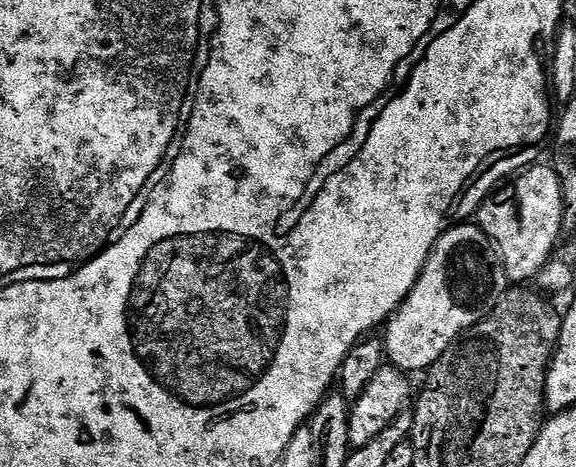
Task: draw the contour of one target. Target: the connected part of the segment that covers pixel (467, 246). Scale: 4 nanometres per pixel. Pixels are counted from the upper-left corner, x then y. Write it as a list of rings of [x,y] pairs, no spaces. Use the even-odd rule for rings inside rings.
[[[465,221],[455,227],[451,227],[441,235],[432,249],[432,254],[428,256],[426,265],[422,269],[414,289],[408,291],[404,296],[402,305],[385,326],[384,340],[387,362],[402,372],[427,372],[440,360],[448,348],[454,345],[474,324],[480,323],[483,319],[482,311],[473,312],[464,305],[458,305],[452,295],[450,279],[501,279],[502,281],[508,279],[504,263],[500,259],[500,252],[496,250],[496,244],[485,233],[484,228],[475,222]]]

